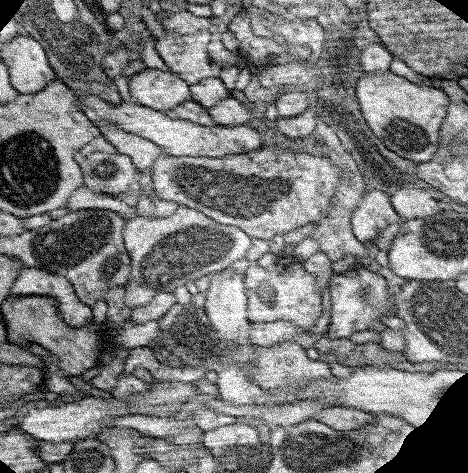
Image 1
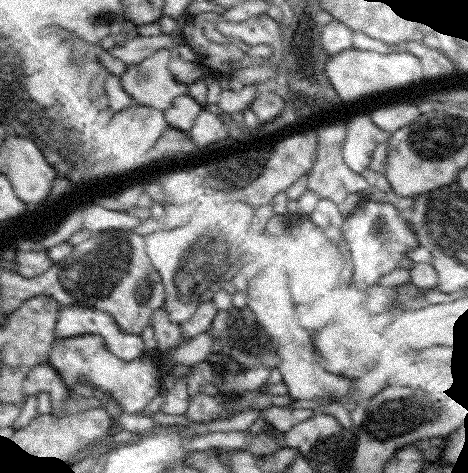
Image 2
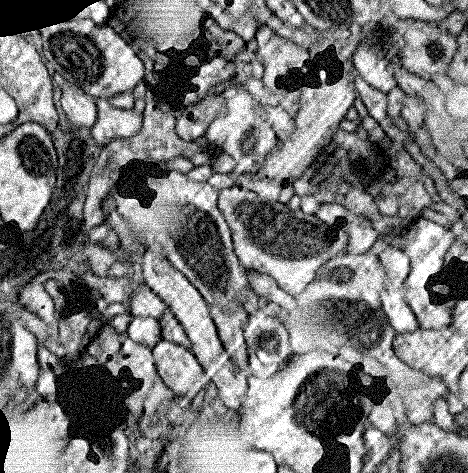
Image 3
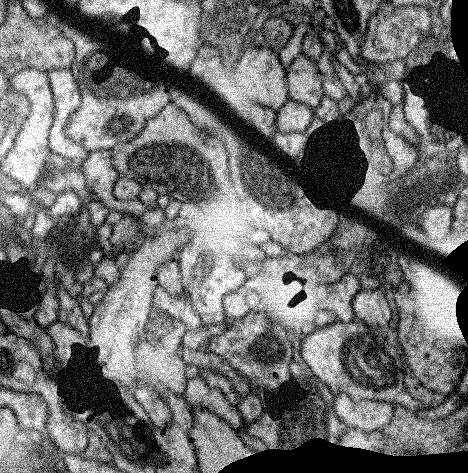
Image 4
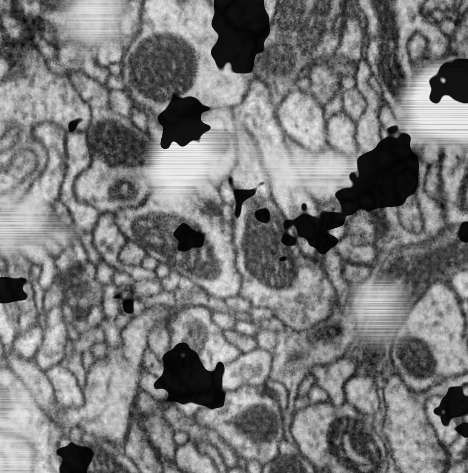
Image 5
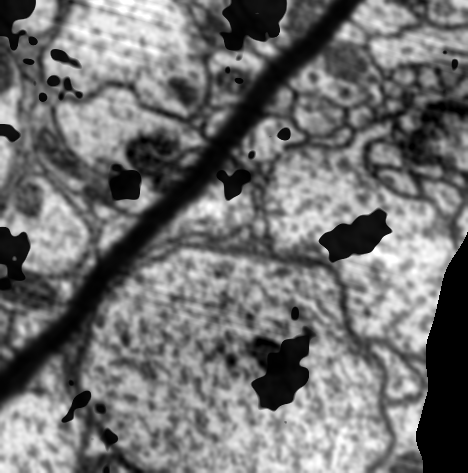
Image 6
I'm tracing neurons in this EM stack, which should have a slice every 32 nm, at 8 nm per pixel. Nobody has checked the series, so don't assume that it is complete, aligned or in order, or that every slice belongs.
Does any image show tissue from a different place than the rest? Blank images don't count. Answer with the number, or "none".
6

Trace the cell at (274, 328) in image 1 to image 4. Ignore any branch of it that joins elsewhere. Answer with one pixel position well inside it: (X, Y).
(169, 277)

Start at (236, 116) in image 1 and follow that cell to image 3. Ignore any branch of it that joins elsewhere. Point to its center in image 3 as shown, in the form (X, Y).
(145, 301)

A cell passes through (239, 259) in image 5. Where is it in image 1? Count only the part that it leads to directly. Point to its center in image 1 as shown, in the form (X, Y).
(269, 192)

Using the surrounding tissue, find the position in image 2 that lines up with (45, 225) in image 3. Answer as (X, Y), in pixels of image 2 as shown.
(323, 83)

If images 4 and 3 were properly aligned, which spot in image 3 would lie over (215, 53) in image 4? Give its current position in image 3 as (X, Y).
(223, 398)

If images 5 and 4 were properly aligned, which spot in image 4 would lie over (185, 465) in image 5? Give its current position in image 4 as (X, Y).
(196, 405)

